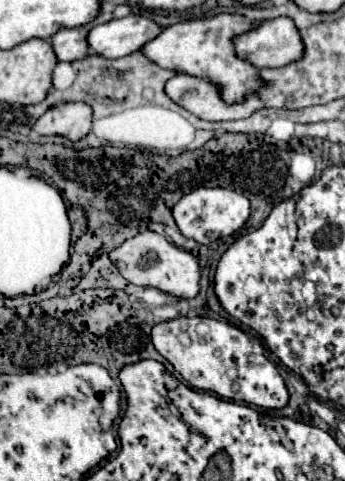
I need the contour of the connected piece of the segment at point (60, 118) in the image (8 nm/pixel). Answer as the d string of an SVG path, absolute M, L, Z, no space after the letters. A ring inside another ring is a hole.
M72 102L72 104L58 104L46 114L42 114L36 124L34 132L38 134L58 134L68 140L80 140L84 138L92 128L92 110L84 102Z

